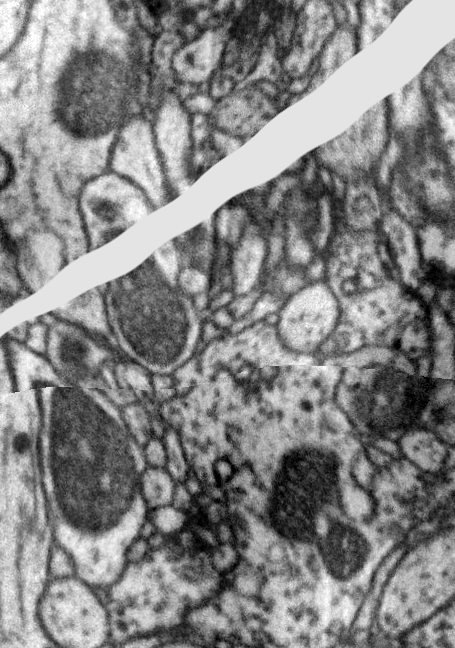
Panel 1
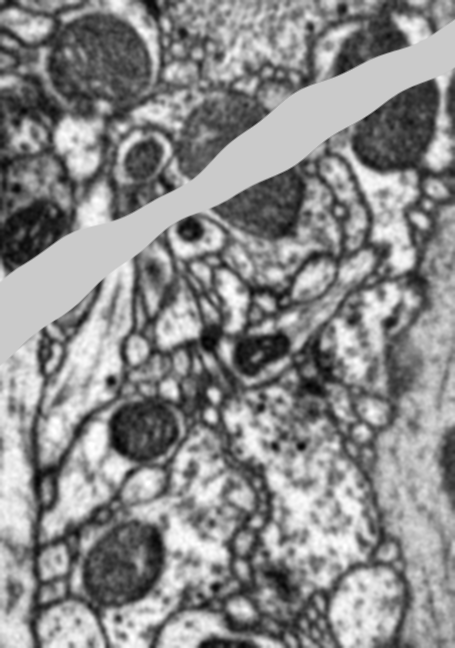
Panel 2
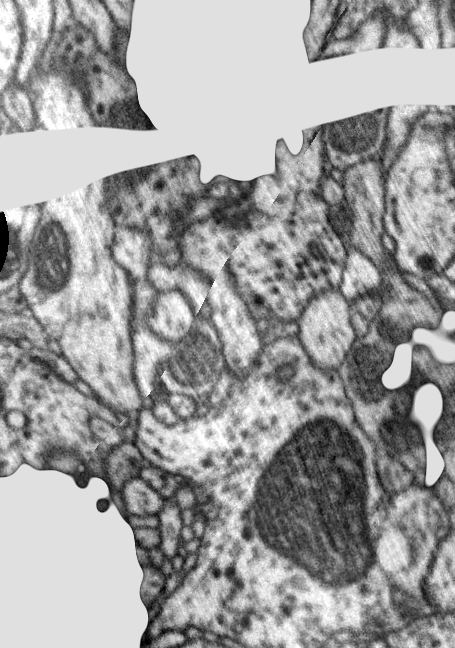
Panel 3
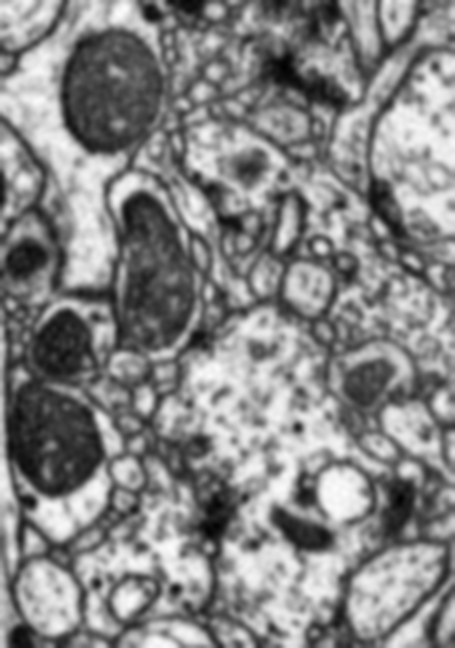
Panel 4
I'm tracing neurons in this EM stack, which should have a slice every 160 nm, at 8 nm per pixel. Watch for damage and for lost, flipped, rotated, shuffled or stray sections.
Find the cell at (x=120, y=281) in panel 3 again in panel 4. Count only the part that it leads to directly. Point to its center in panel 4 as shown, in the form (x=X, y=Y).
(x=121, y=84)

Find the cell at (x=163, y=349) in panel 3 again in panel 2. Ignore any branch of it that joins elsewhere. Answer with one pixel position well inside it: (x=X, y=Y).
(x=143, y=155)

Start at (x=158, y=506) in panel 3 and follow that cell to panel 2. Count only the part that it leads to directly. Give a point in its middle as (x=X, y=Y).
(x=142, y=485)

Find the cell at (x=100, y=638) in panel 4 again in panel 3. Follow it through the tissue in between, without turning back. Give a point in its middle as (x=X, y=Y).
(x=296, y=537)

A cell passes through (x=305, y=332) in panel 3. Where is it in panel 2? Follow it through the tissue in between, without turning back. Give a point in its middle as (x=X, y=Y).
(x=312, y=282)

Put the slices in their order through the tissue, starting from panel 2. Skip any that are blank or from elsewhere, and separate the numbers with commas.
2, 4, 1, 3

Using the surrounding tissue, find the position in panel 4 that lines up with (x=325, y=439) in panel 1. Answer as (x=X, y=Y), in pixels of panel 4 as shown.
(x=323, y=429)

